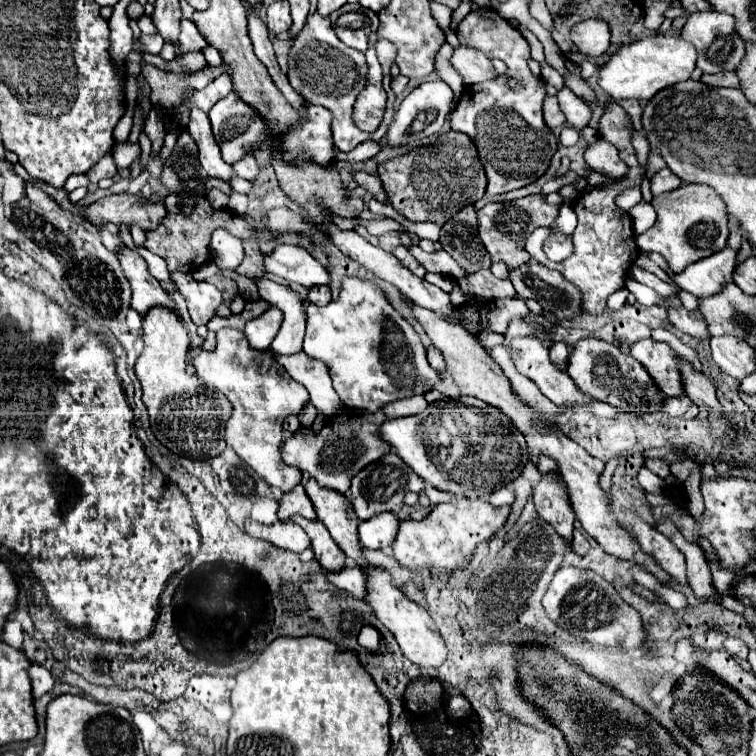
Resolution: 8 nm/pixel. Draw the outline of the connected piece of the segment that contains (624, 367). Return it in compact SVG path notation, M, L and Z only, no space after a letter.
M594 337L576 343L568 359L566 373L576 381L576 385L580 385L580 389L584 389L584 393L588 393L596 401L620 409L622 413L636 413L636 415L656 413L664 407L666 401L666 395L660 391L660 387L656 387L654 379L644 369L644 365L640 365L640 361L634 361L634 357L626 353L626 349L620 349L612 343Z

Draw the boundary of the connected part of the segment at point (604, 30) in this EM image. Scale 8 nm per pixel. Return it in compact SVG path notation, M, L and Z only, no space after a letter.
M588 19L584 23L578 23L572 28L570 38L579 51L594 57L602 55L610 43L608 25L604 25L604 21L600 19Z

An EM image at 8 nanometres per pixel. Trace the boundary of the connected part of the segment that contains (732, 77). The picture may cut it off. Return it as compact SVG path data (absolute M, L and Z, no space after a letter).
M720 71L714 75L706 73L700 77L700 81L708 83L708 85L716 85L716 87L738 87L740 85L736 71Z

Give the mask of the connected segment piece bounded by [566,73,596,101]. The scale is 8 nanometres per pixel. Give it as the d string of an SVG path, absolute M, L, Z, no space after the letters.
M566 73L566 87L570 87L578 97L582 97L586 101L596 101L594 99L594 93L586 85L586 81L580 79L580 77L576 77L576 75L572 75L572 73Z

